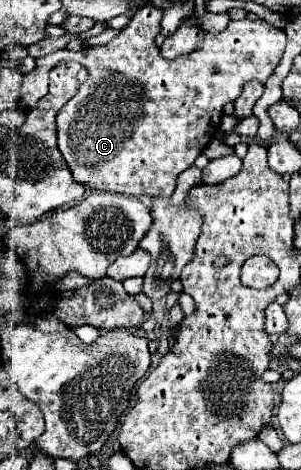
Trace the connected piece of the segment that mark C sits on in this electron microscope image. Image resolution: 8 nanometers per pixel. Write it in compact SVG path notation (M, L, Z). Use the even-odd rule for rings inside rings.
M137 18L133 20L135 24L129 24L121 32L121 36L115 36L107 44L89 46L79 52L57 50L53 54L37 58L35 68L23 75L21 102L25 108L35 108L37 100L49 92L51 68L55 68L63 60L79 60L89 70L89 80L57 114L59 150L73 178L89 188L125 196L171 196L177 176L193 166L195 158L219 132L223 104L233 102L241 94L243 82L253 78L265 82L273 74L279 60L283 58L285 32L273 28L265 20L231 20L223 32L207 34L201 50L179 56L177 60L165 60L159 54L155 38L153 42L149 38L149 44L141 44L143 40L147 40L147 36L143 36L141 26L137 26Z

